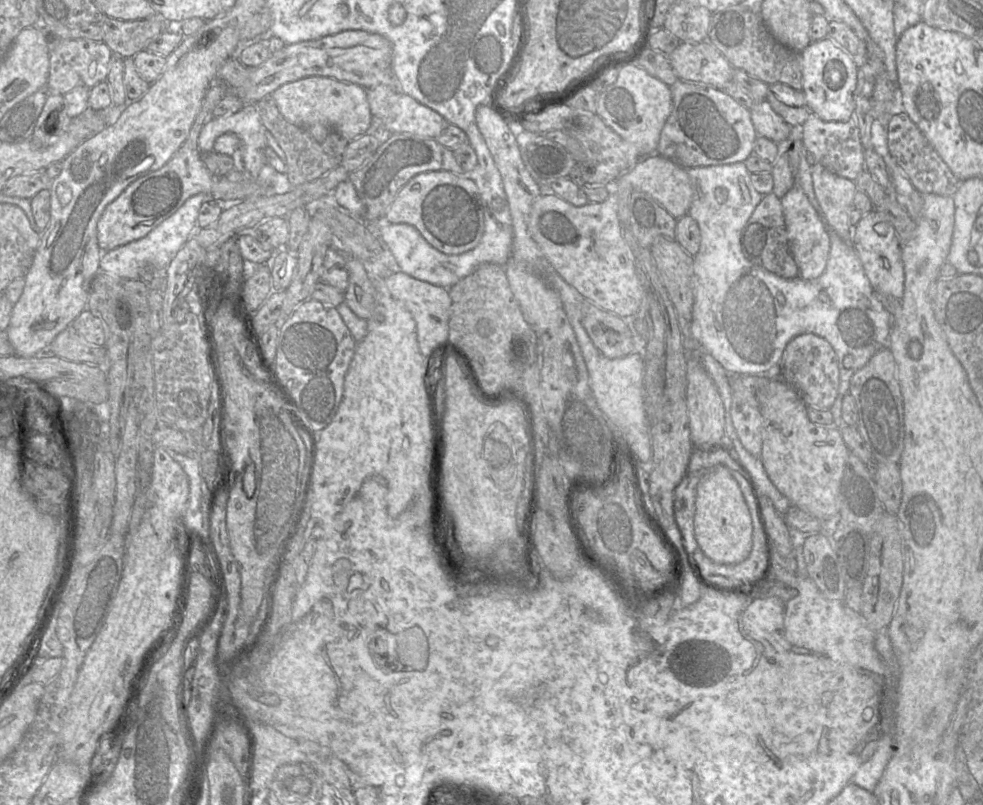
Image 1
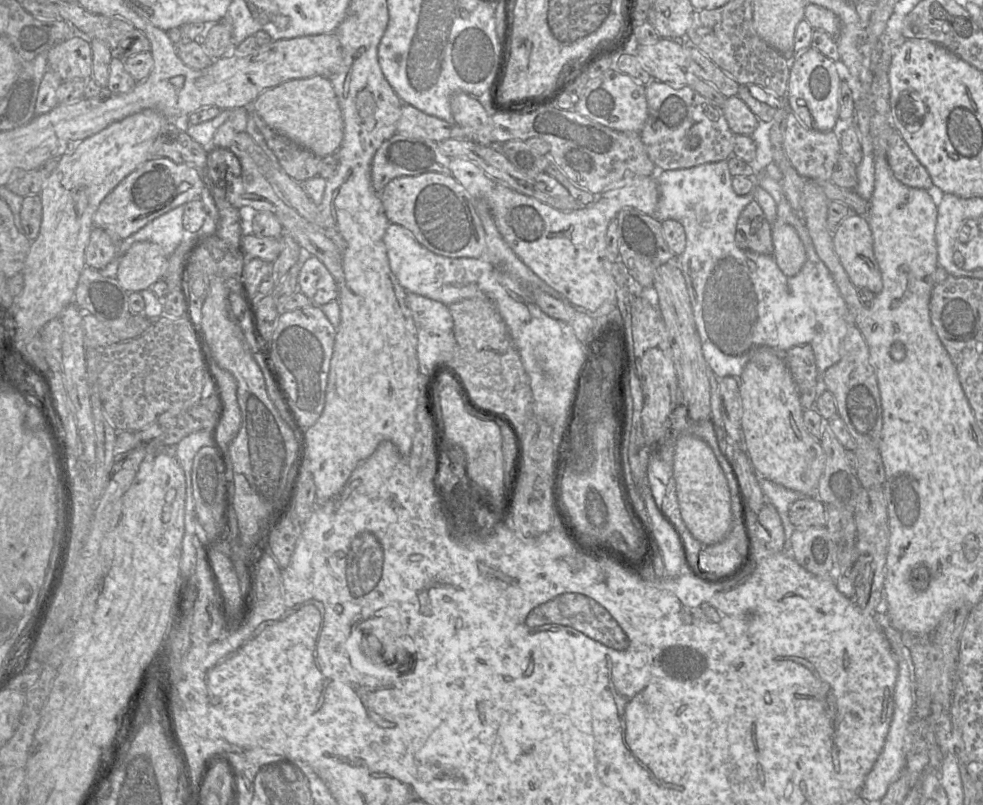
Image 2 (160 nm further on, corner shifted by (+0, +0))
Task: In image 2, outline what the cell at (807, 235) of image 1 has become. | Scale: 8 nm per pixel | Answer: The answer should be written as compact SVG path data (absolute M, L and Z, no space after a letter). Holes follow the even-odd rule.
M778 219L772 224L773 257L786 276L795 276L806 261L806 252L796 229Z

